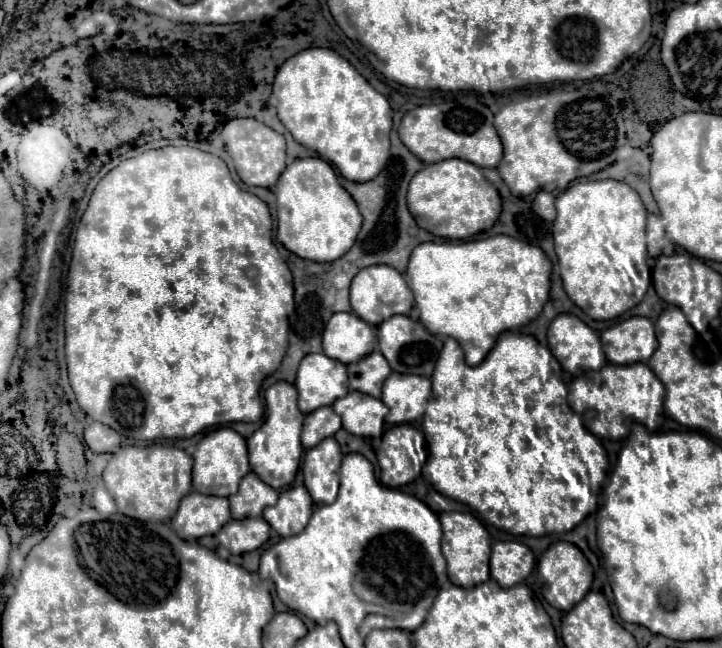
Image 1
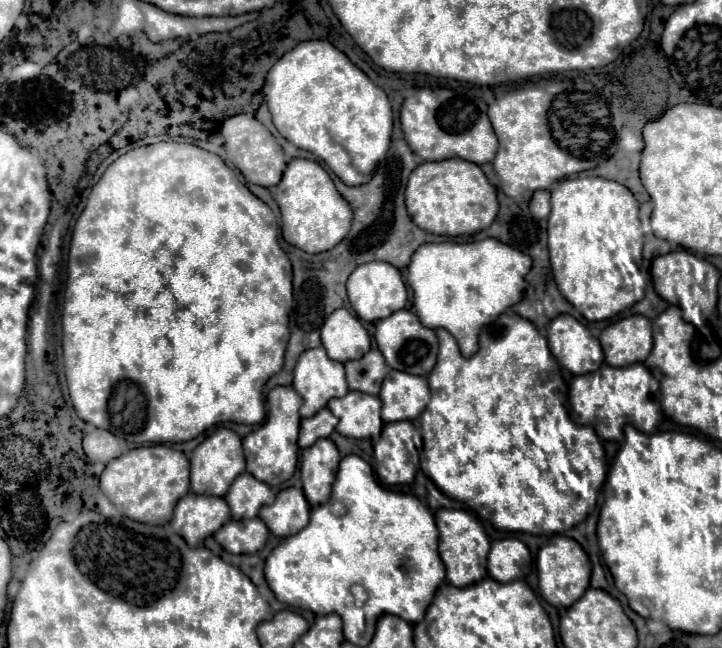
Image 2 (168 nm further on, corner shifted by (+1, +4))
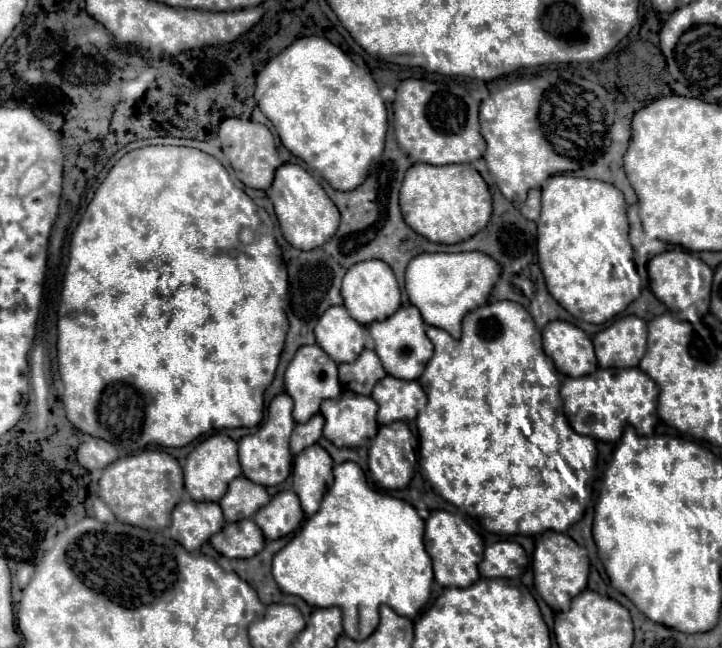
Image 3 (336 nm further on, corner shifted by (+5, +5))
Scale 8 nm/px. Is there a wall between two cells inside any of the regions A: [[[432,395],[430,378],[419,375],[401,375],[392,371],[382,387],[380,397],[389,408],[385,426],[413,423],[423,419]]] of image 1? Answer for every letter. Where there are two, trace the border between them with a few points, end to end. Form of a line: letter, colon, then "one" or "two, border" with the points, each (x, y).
A: one

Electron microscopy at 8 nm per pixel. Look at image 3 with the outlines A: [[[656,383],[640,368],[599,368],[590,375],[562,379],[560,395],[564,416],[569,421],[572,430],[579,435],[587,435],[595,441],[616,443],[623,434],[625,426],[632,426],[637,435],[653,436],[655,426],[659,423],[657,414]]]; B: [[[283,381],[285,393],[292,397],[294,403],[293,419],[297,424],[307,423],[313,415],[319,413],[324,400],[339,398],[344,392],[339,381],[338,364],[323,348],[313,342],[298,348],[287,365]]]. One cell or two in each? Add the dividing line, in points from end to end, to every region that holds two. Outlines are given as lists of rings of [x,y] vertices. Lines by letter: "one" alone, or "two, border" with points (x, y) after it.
A: one
B: one

